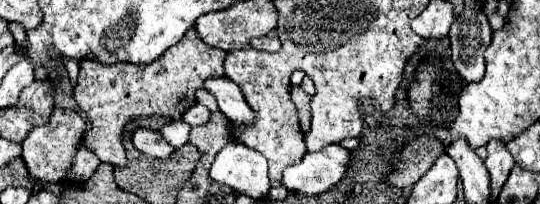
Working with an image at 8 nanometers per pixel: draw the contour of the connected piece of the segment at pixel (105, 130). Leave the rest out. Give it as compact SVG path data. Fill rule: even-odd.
M190 28L178 44L168 48L152 64L118 62L106 66L90 58L82 60L78 86L74 88L74 100L92 122L92 130L84 136L92 136L92 148L96 148L96 156L112 166L124 164L126 152L122 146L122 128L126 122L142 114L160 114L170 120L180 120L182 114L196 102L194 92L202 88L204 80L212 76L224 76L224 58L226 52L208 48L200 36L196 36L196 30Z

